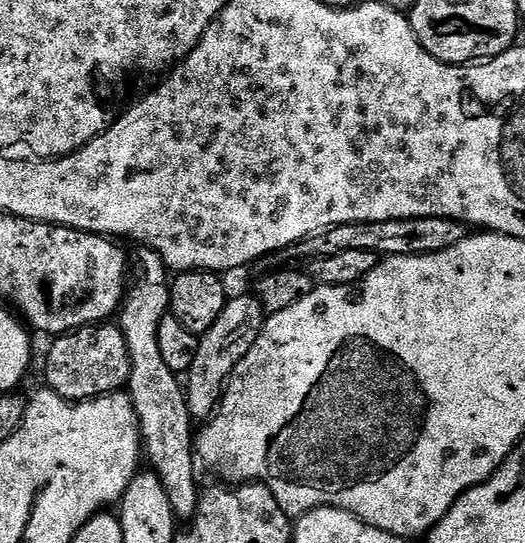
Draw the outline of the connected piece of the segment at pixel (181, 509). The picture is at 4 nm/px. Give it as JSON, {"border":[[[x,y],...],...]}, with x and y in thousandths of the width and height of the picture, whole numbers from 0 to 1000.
{"border":[[[282,462],[276,468],[274,505],[250,519],[225,571],[225,602],[240,624],[248,665],[240,722],[267,781],[270,834],[290,855],[284,856],[288,869],[305,880],[309,897],[316,897],[316,919],[324,919],[324,934],[337,954],[364,956],[373,948],[373,928],[381,924],[383,910],[383,902],[373,901],[377,849],[370,840],[370,790],[366,797],[358,785],[362,762],[352,711],[345,696],[316,676],[301,648],[305,589],[324,576],[316,510],[312,517],[316,495],[297,466]]]}

